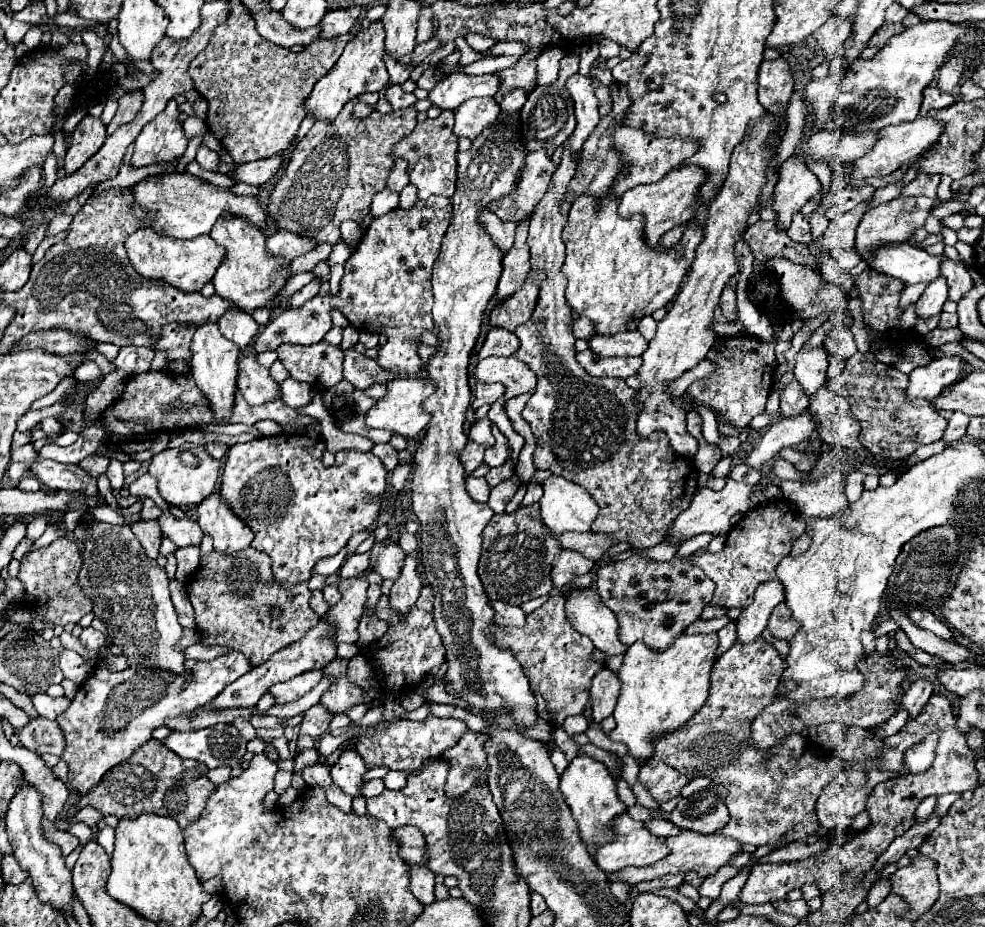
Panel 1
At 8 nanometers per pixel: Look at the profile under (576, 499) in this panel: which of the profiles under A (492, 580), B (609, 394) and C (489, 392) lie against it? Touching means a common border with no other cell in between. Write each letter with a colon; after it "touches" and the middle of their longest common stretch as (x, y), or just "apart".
A: touches (541, 517)
B: touches (586, 490)
C: apart

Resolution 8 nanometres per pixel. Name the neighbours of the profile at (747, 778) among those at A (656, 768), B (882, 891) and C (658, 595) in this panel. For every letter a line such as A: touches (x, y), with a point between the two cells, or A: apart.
A: touches (672, 767)
B: apart
C: apart

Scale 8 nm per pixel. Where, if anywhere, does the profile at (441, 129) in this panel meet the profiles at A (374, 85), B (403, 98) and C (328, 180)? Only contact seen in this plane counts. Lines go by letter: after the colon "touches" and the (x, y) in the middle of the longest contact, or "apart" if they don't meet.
A: apart
B: apart
C: touches (398, 140)

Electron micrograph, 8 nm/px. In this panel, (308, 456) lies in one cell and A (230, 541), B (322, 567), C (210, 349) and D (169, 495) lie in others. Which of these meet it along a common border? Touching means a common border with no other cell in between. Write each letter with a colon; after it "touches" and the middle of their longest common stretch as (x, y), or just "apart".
A: touches (237, 515)
B: touches (324, 558)
C: apart
D: touches (220, 475)

